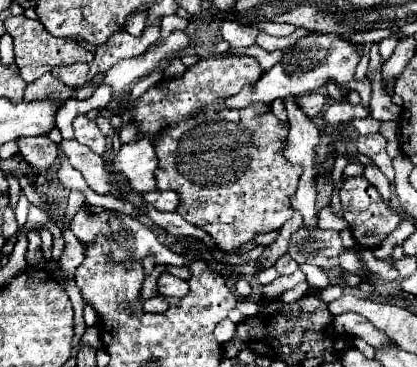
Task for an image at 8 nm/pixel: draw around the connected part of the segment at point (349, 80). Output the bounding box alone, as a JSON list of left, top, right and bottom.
[227,33,371,109]

